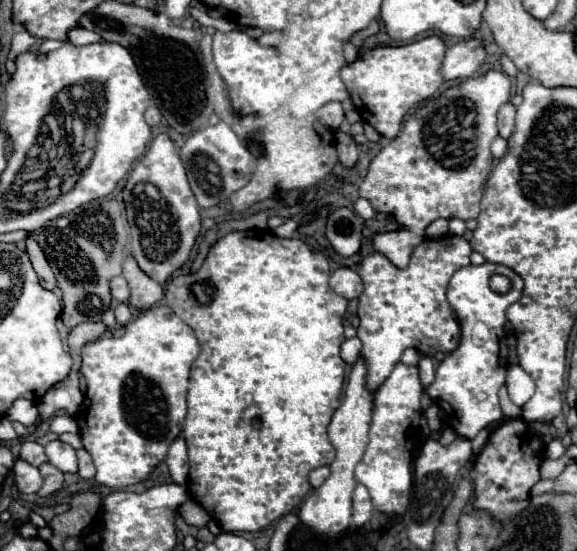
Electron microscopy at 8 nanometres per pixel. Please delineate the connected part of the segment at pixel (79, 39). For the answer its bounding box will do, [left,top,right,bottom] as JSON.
[68,29,100,45]

